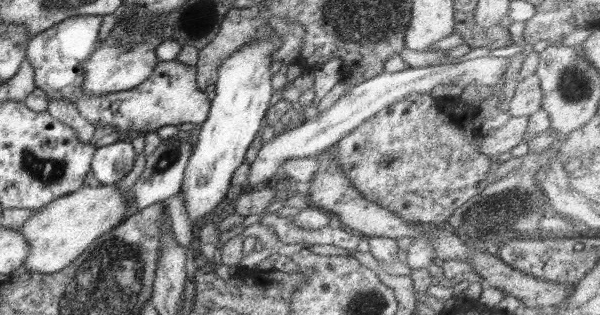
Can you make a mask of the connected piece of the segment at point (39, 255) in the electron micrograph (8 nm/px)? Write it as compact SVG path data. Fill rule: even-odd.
M85 185L51 201L48 205L35 210L30 218L17 230L24 235L29 253L24 265L29 272L57 273L70 265L102 234L114 229L124 221L130 210L130 197L116 185L91 187Z

